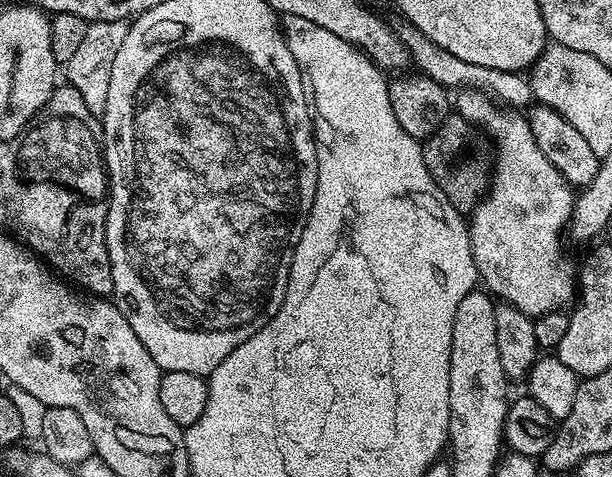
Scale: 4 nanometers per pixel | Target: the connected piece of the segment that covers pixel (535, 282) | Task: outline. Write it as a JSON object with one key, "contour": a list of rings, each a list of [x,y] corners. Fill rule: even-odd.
{"contour":[[[464,89],[457,95],[460,96],[455,96],[454,107],[458,114],[467,123],[479,127],[489,140],[494,141],[492,182],[487,196],[471,211],[468,223],[470,249],[474,253],[479,282],[497,300],[509,303],[522,313],[533,317],[565,310],[577,298],[578,275],[573,268],[571,271],[560,264],[560,234],[565,234],[568,220],[572,217],[577,192],[571,183],[564,180],[562,173],[558,173],[558,169],[550,165],[546,153],[538,149],[538,141],[534,141],[534,133],[530,133],[527,118],[519,110],[505,109],[480,89]]]}

